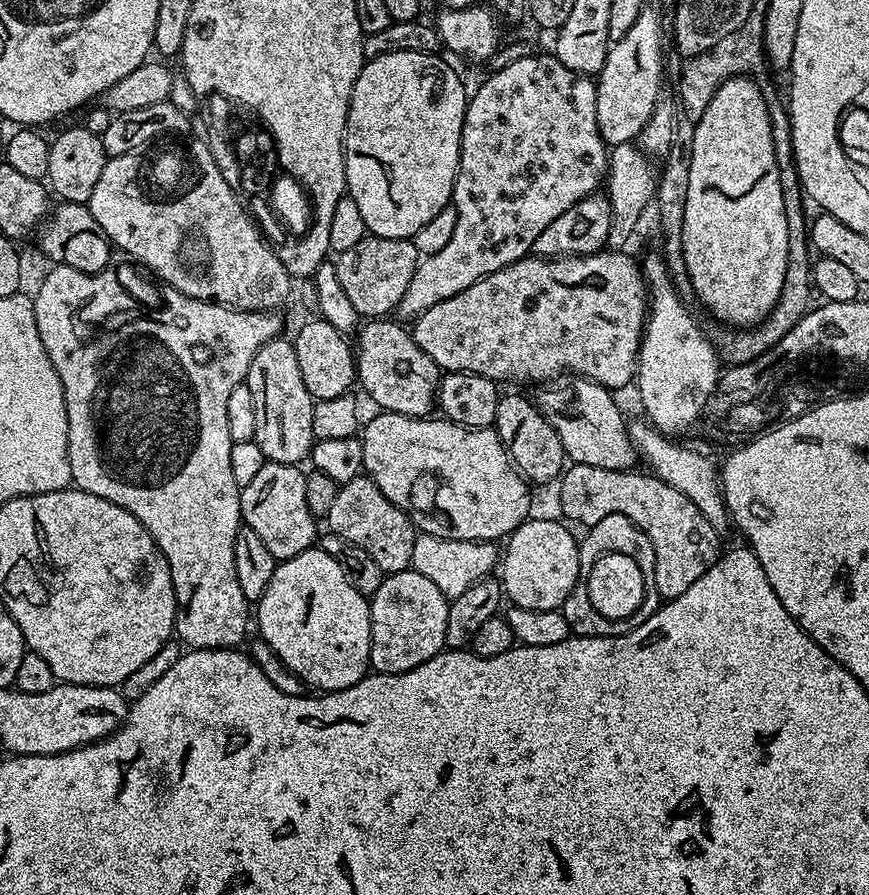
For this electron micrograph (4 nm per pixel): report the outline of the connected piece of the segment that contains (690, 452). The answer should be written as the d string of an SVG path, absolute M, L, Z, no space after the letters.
M643 419L640 420L636 420L636 421L632 420L631 423L629 423L628 436L630 437L630 439L632 439L632 445L636 447L639 459L643 461L643 463L645 460L645 462L649 464L649 466L647 465L647 467L650 469L651 475L658 477L658 479L660 479L661 482L663 482L663 484L669 484L670 486L674 486L674 490L682 490L682 494L686 494L686 498L690 498L690 502L694 502L694 506L698 506L698 510L702 510L702 514L705 516L705 518L708 519L708 521L710 522L710 526L714 526L714 530L716 532L721 534L727 533L726 532L727 528L730 528L730 517L728 514L728 507L724 505L724 493L720 487L720 477L718 475L717 461L715 464L715 462L712 461L710 457L703 456L702 453L695 452L695 450L692 448L683 448L682 445L676 444L680 442L673 442L671 439L669 439L669 437L665 436L663 432L656 431L655 428L653 428L650 424L646 423Z

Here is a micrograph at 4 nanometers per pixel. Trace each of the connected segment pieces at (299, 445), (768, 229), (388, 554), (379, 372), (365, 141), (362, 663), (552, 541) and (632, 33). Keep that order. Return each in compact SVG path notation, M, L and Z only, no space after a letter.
M284 339L266 342L254 354L246 383L254 401L255 441L262 446L265 461L299 465L300 460L309 459L314 443L314 401L310 390L306 390L306 382L302 382L296 345L291 339Z
M741 74L724 81L718 86L714 98L710 98L710 106L706 106L706 114L702 114L702 118L695 121L696 129L692 139L692 157L690 158L690 186L686 186L686 214L682 222L682 250L695 299L697 301L700 299L708 307L709 314L714 319L721 320L721 325L735 326L737 329L751 329L766 319L782 293L782 282L786 275L787 264L786 211L782 200L782 182L779 180L778 162L774 158L771 115L768 113L761 85L756 85L752 80L755 79Z
M366 474L355 476L350 482L337 487L334 503L330 506L330 514L326 517L326 528L327 531L338 534L338 538L358 546L358 550L366 550L366 554L370 554L370 558L378 562L384 573L409 571L414 554L414 542L418 535L416 527L412 525L412 519L401 508L394 506L394 502L390 502L390 498L386 498L382 490L378 490L378 486L374 486L374 482Z
M392 318L365 319L354 336L354 355L359 387L364 387L365 394L377 404L377 409L424 418L431 413L428 412L431 408L437 407L442 370L434 362L434 358L422 354L422 350L414 342L411 331L403 323Z
M391 52L373 56L365 63L352 83L344 127L344 165L347 195L358 206L362 222L371 235L412 240L443 207L450 204L469 95L459 74L440 54Z
M313 546L289 560L277 563L274 578L266 586L266 594L258 601L254 620L260 623L259 635L271 646L274 654L309 689L325 692L340 692L364 679L370 672L370 604L342 574L342 566L330 558L318 546Z
M529 518L507 537L498 576L502 581L503 595L507 599L509 596L515 607L526 610L563 609L570 590L574 590L576 581L581 579L580 545L567 528L569 525L564 524L556 520Z
M646 6L638 14L638 22L634 22L623 38L609 47L606 62L595 81L598 130L605 144L633 143L654 114L657 104L661 103L663 52L664 48L660 45L660 16L652 6Z

